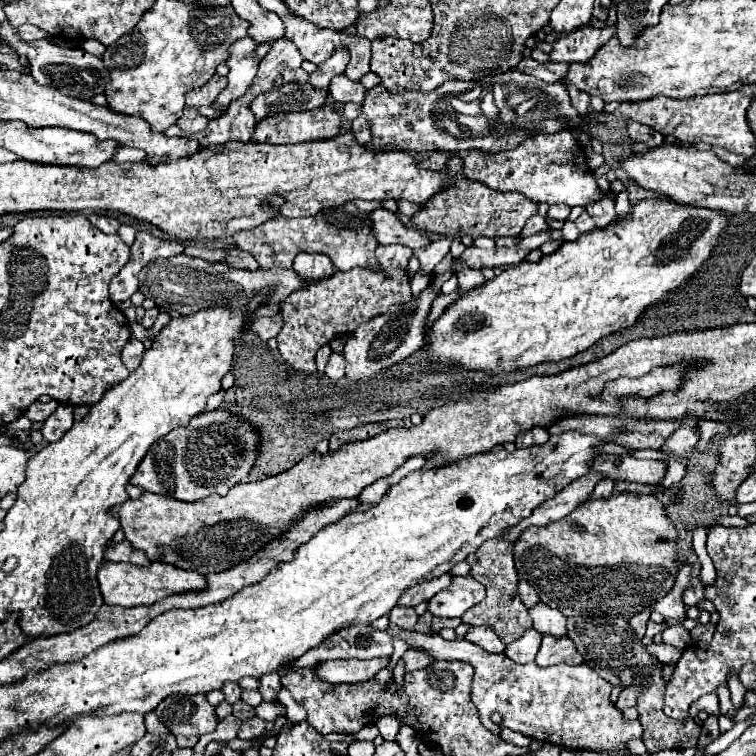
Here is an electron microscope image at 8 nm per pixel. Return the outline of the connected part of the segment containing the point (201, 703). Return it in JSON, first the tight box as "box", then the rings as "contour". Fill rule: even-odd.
{"box":[154,694,218,736],"contour":[[[172,694],[156,706],[154,714],[174,736],[202,736],[214,732],[218,726],[216,708],[202,694]]]}

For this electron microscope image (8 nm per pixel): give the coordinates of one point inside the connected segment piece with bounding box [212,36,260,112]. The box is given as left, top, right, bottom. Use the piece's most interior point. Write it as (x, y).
(243, 66)

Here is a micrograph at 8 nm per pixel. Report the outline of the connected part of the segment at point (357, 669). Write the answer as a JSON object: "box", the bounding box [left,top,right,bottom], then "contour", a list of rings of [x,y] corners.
{"box":[314,658,388,684],"contour":[[[374,658],[374,660],[330,660],[318,662],[314,672],[330,684],[352,684],[352,682],[366,682],[378,670],[388,666],[388,658]]]}

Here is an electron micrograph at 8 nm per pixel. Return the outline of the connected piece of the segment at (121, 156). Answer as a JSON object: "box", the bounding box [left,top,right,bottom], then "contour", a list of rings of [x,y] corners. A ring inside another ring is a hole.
{"box":[114,146,144,162],"contour":[[[120,146],[120,150],[114,152],[114,162],[136,162],[136,160],[144,160],[144,152],[142,150],[132,150],[132,148],[124,148]]]}

